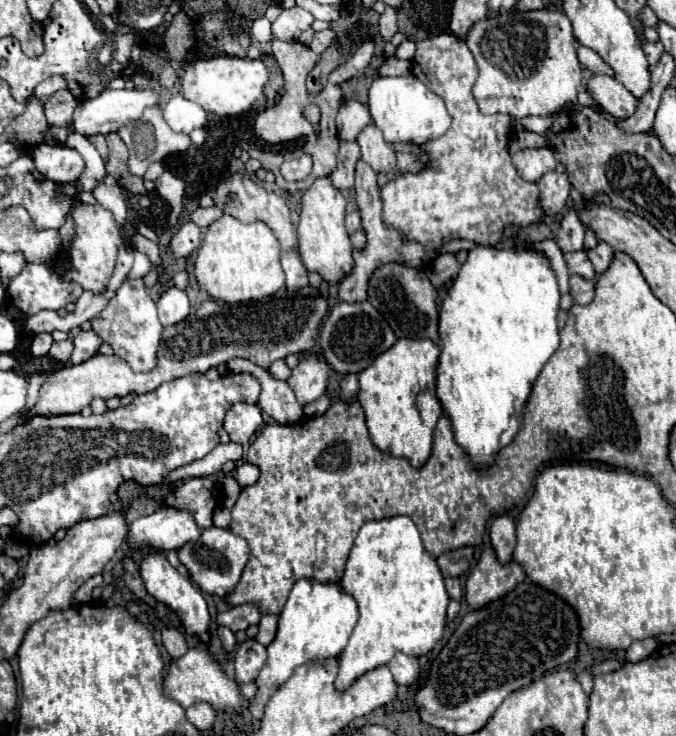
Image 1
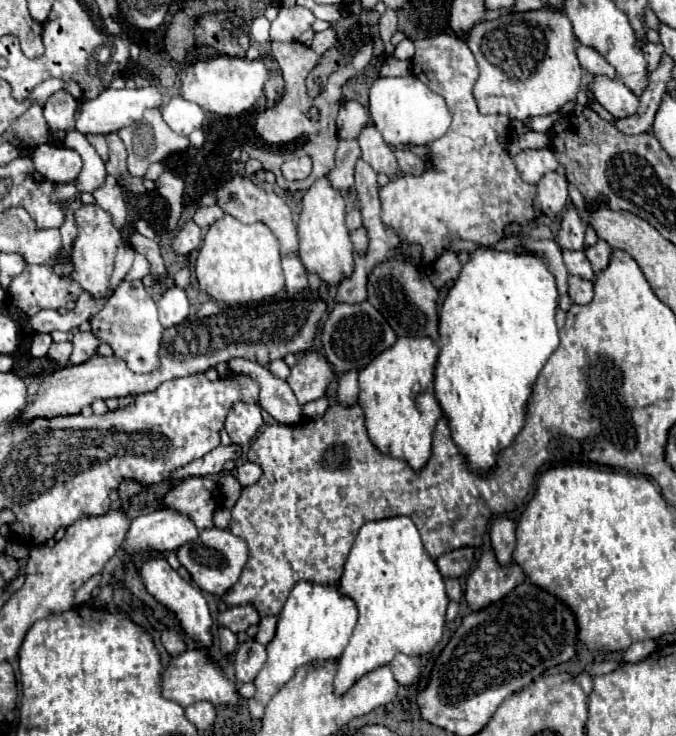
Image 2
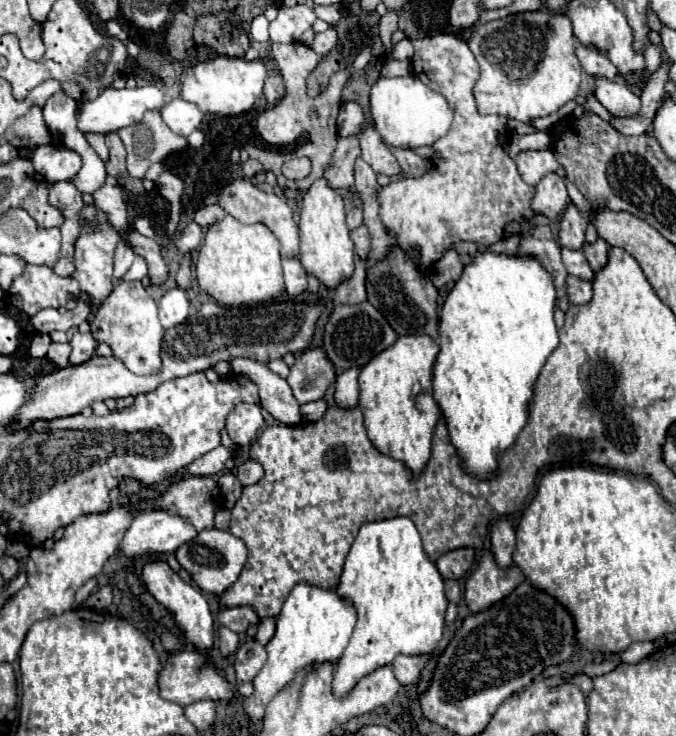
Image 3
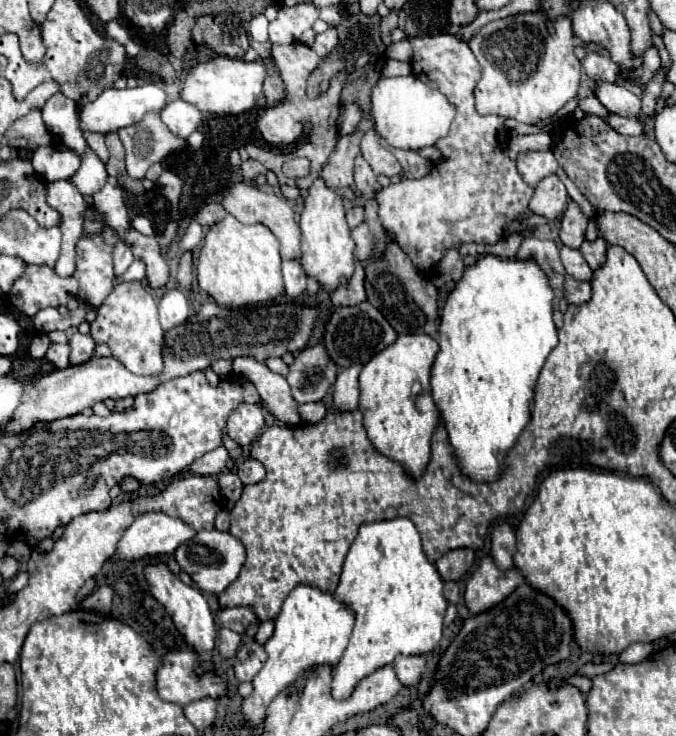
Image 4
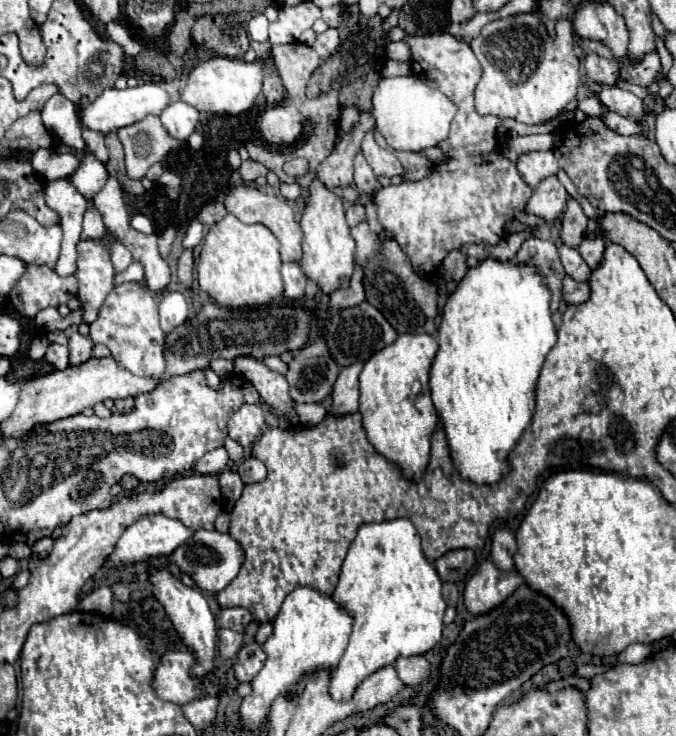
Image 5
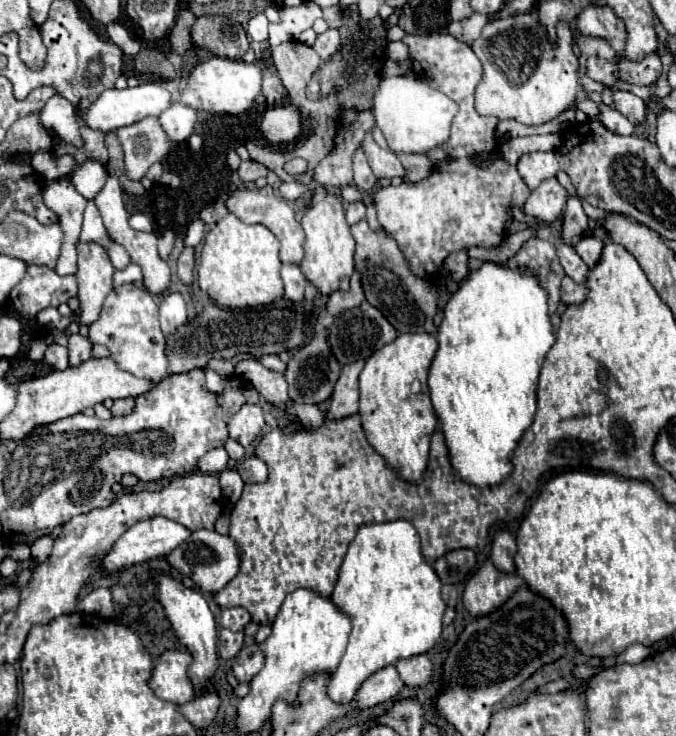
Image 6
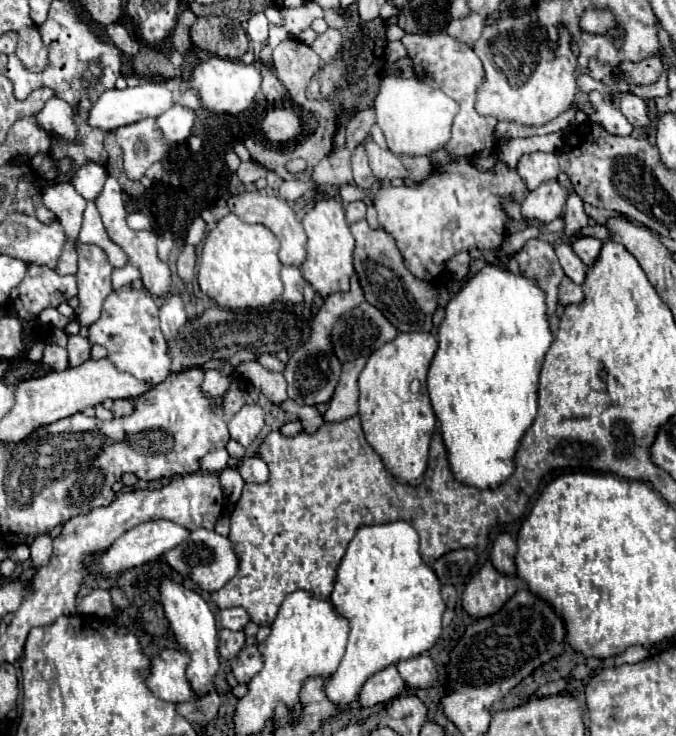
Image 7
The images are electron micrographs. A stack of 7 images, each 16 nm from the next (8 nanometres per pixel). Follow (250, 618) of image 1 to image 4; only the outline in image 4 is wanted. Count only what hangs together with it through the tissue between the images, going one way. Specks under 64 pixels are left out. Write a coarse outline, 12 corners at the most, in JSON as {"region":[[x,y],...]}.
{"region":[[224,608],[220,626],[242,634],[258,618],[252,608]]}

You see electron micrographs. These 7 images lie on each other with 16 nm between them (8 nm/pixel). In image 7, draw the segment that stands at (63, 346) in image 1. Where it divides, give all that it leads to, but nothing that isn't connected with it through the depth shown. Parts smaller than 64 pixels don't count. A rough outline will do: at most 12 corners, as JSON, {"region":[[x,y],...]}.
{"region":[[48,344],[42,362],[52,370],[68,368],[68,352]]}

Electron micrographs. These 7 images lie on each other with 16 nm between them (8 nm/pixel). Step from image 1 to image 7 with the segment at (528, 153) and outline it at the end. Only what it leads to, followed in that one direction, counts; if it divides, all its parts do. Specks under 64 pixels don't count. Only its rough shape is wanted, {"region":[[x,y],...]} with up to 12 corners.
{"region":[[554,152],[524,154],[518,174],[530,190],[560,172]]}

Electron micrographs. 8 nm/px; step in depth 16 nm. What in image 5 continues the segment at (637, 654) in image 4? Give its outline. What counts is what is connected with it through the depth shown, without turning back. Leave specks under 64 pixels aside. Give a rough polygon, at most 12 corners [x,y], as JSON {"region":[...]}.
{"region":[[632,644],[618,662],[640,664],[652,652],[650,644]]}

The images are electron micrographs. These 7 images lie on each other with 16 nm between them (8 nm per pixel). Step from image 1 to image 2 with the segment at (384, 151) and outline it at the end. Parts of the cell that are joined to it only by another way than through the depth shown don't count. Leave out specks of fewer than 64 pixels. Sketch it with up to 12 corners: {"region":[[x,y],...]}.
{"region":[[374,124],[360,132],[362,160],[376,172],[396,174],[392,146]]}

